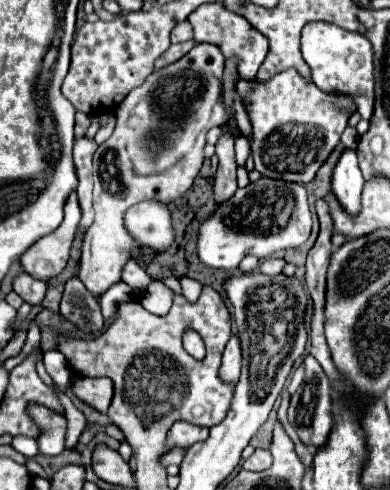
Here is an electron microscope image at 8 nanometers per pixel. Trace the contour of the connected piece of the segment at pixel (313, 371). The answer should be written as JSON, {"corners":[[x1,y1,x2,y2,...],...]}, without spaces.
{"corners":[[305,356,303,366,305,366,305,378,303,378,303,384,299,386,299,390,291,396,289,424,299,434,301,442,305,446,321,446,321,444,325,444,325,440,327,440,327,436,331,432,331,426,333,426,333,414,331,414,333,392,331,392,331,382,325,376,321,364,313,356]]}

